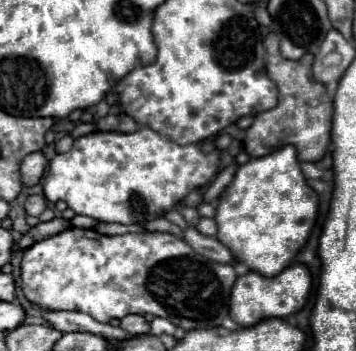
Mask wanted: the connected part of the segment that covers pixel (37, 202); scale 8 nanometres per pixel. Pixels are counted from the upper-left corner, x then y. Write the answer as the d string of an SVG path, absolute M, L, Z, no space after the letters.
M30 195L28 199L26 199L26 213L28 215L40 215L44 209L46 209L46 199L42 197L42 195Z

